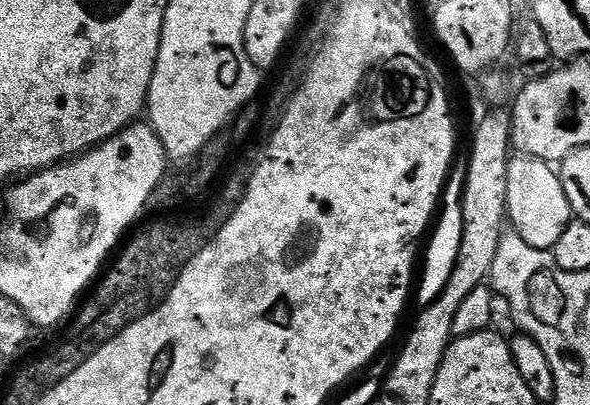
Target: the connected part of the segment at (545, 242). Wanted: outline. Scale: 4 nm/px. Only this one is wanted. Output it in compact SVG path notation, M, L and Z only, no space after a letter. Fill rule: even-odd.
M521 153L508 163L506 210L513 232L541 251L553 250L574 218L559 172L551 164Z

